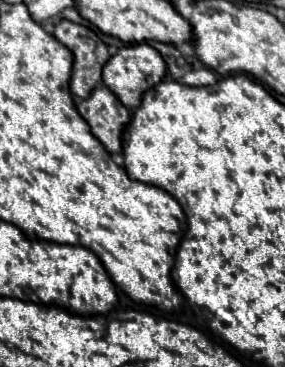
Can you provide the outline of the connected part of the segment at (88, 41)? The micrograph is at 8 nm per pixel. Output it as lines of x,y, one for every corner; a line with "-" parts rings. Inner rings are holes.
61,20
55,26
53,36
61,44
65,44
75,56
71,76
73,94
79,98
87,98
93,92
93,88
101,84
101,70
111,58
107,44
87,26
69,20

